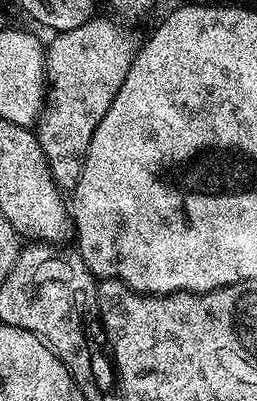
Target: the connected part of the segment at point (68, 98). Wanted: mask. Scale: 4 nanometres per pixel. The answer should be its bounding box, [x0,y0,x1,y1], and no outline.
[37,19,133,191]

